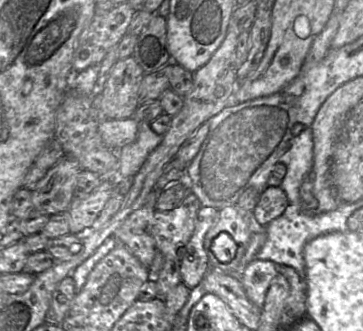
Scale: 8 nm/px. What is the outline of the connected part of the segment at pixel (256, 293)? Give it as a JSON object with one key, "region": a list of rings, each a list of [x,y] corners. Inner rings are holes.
{"region":[[[254,258],[245,268],[241,282],[252,304],[263,308],[267,291],[277,277],[280,265]]]}

